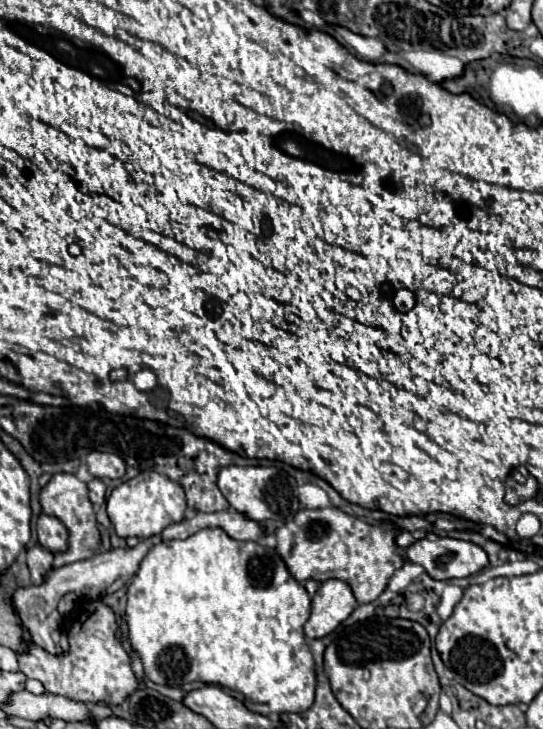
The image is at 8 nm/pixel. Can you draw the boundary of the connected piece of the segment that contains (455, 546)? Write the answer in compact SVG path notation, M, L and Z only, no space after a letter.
M456 538L418 540L406 550L406 558L414 564L422 564L436 580L466 578L488 566L488 554L478 544Z

